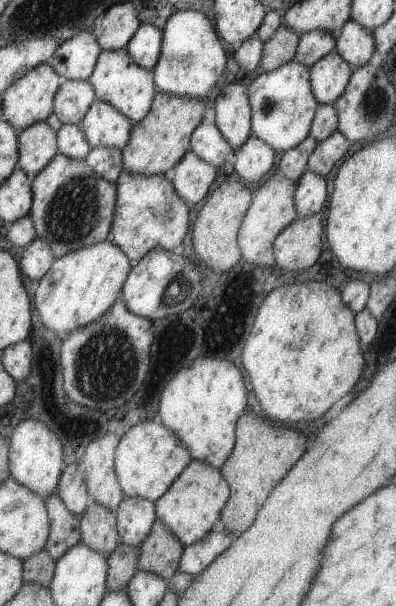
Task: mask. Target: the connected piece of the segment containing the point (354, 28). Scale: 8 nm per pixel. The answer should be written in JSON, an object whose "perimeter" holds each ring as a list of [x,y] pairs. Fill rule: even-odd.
{"perimeter":[[[352,18],[342,26],[341,34],[336,38],[336,51],[353,68],[365,66],[375,49],[373,31]]]}

